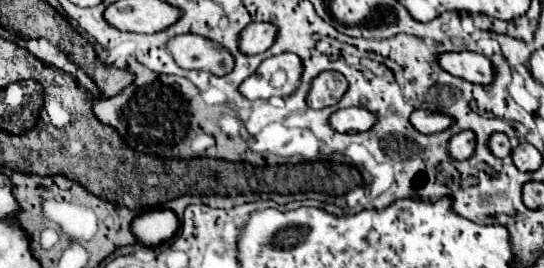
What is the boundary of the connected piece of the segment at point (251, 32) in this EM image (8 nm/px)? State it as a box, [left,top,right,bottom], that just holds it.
[240,23,276,55]

